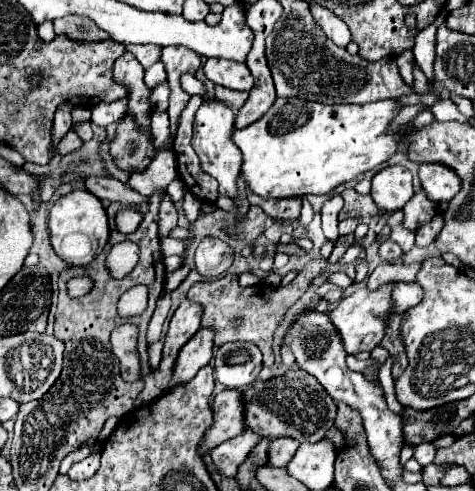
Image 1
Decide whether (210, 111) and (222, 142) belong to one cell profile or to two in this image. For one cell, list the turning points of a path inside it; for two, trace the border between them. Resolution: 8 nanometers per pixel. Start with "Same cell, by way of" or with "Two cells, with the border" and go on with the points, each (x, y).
Same cell, by way of (217, 127)

